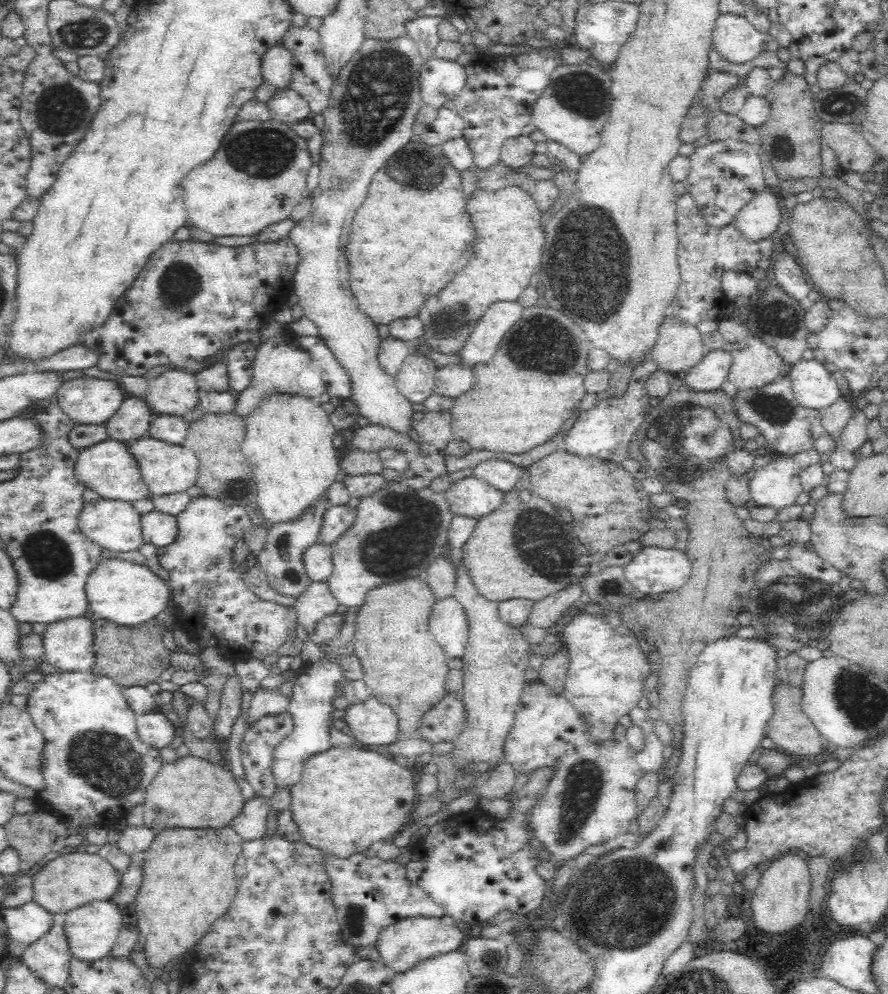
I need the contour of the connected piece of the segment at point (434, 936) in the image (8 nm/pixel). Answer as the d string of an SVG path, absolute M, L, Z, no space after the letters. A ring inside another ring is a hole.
M412 917L403 918L389 924L381 930L374 946L379 954L379 961L396 973L408 972L418 963L462 949L463 942L468 936L462 936L460 928L443 918Z

